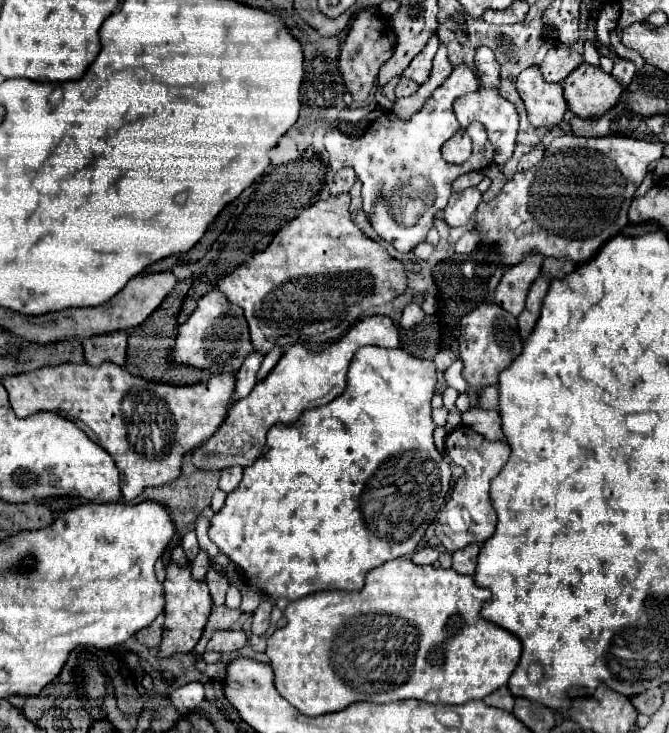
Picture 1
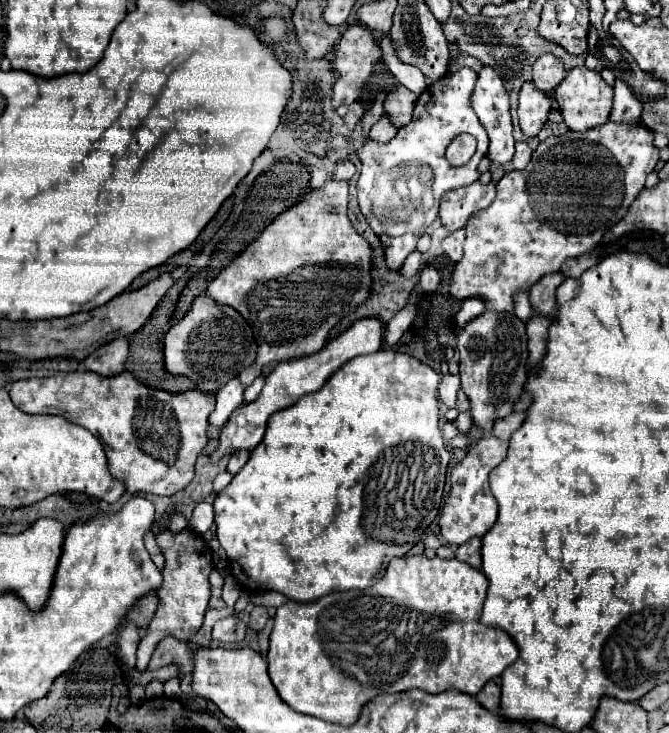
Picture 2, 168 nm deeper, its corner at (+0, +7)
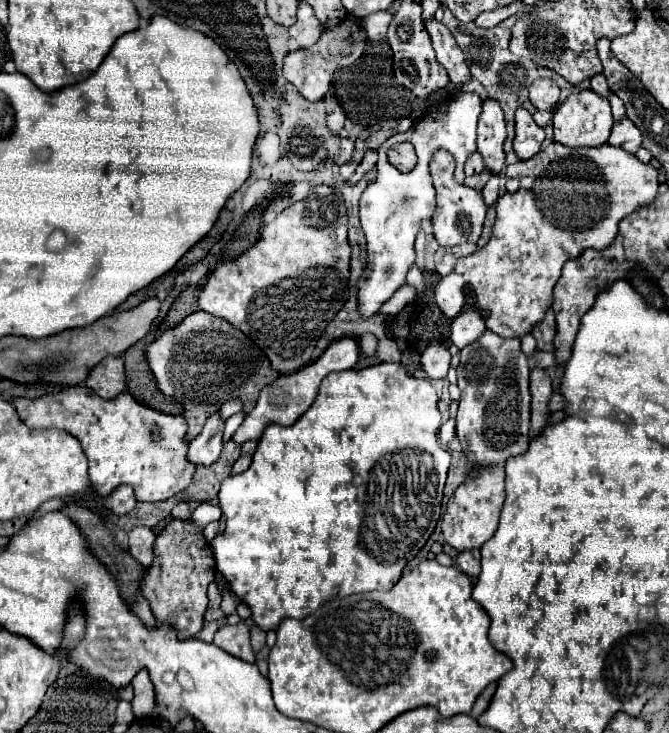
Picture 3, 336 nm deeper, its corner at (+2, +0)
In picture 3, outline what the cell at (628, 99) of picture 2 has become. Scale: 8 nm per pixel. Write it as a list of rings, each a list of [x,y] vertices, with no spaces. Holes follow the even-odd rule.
[[[623,120],[623,122],[617,122],[611,130],[611,136],[607,140],[607,144],[611,146],[619,146],[631,154],[635,154],[639,148],[641,148],[641,132],[633,128],[631,120]]]

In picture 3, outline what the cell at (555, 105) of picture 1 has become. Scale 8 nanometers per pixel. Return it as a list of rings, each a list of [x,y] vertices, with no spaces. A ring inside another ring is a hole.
[[[517,108],[515,112],[515,140],[513,150],[519,160],[529,160],[537,152],[541,152],[541,142],[545,138],[543,128],[539,128],[531,114],[525,108]]]

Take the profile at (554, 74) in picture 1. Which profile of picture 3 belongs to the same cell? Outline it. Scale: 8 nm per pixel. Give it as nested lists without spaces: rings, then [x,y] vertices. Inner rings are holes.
[[[539,78],[529,86],[529,100],[537,110],[553,110],[559,104],[559,88],[549,78]]]

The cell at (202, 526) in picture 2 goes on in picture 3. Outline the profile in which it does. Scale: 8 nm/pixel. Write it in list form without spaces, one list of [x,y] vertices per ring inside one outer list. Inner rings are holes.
[[[201,504],[193,510],[193,524],[199,524],[199,526],[207,526],[209,522],[215,522],[221,518],[221,508],[217,504]]]

